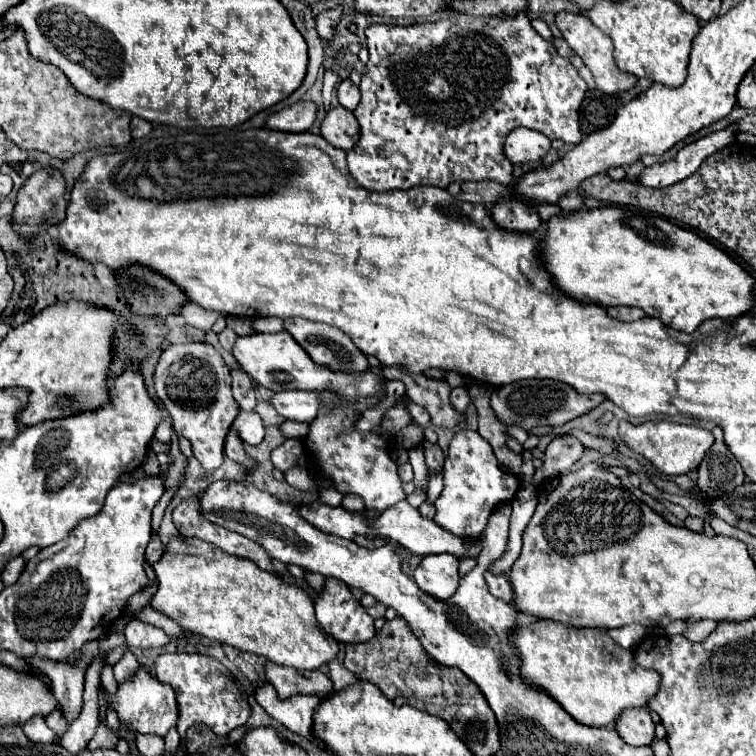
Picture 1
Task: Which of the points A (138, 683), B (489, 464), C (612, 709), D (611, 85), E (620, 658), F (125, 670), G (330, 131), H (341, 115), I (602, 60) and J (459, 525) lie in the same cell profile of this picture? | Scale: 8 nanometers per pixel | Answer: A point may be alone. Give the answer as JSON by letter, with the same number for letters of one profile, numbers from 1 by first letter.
{"A":1,"B":2,"C":3,"D":4,"E":3,"F":5,"G":6,"H":6,"I":4,"J":2}

